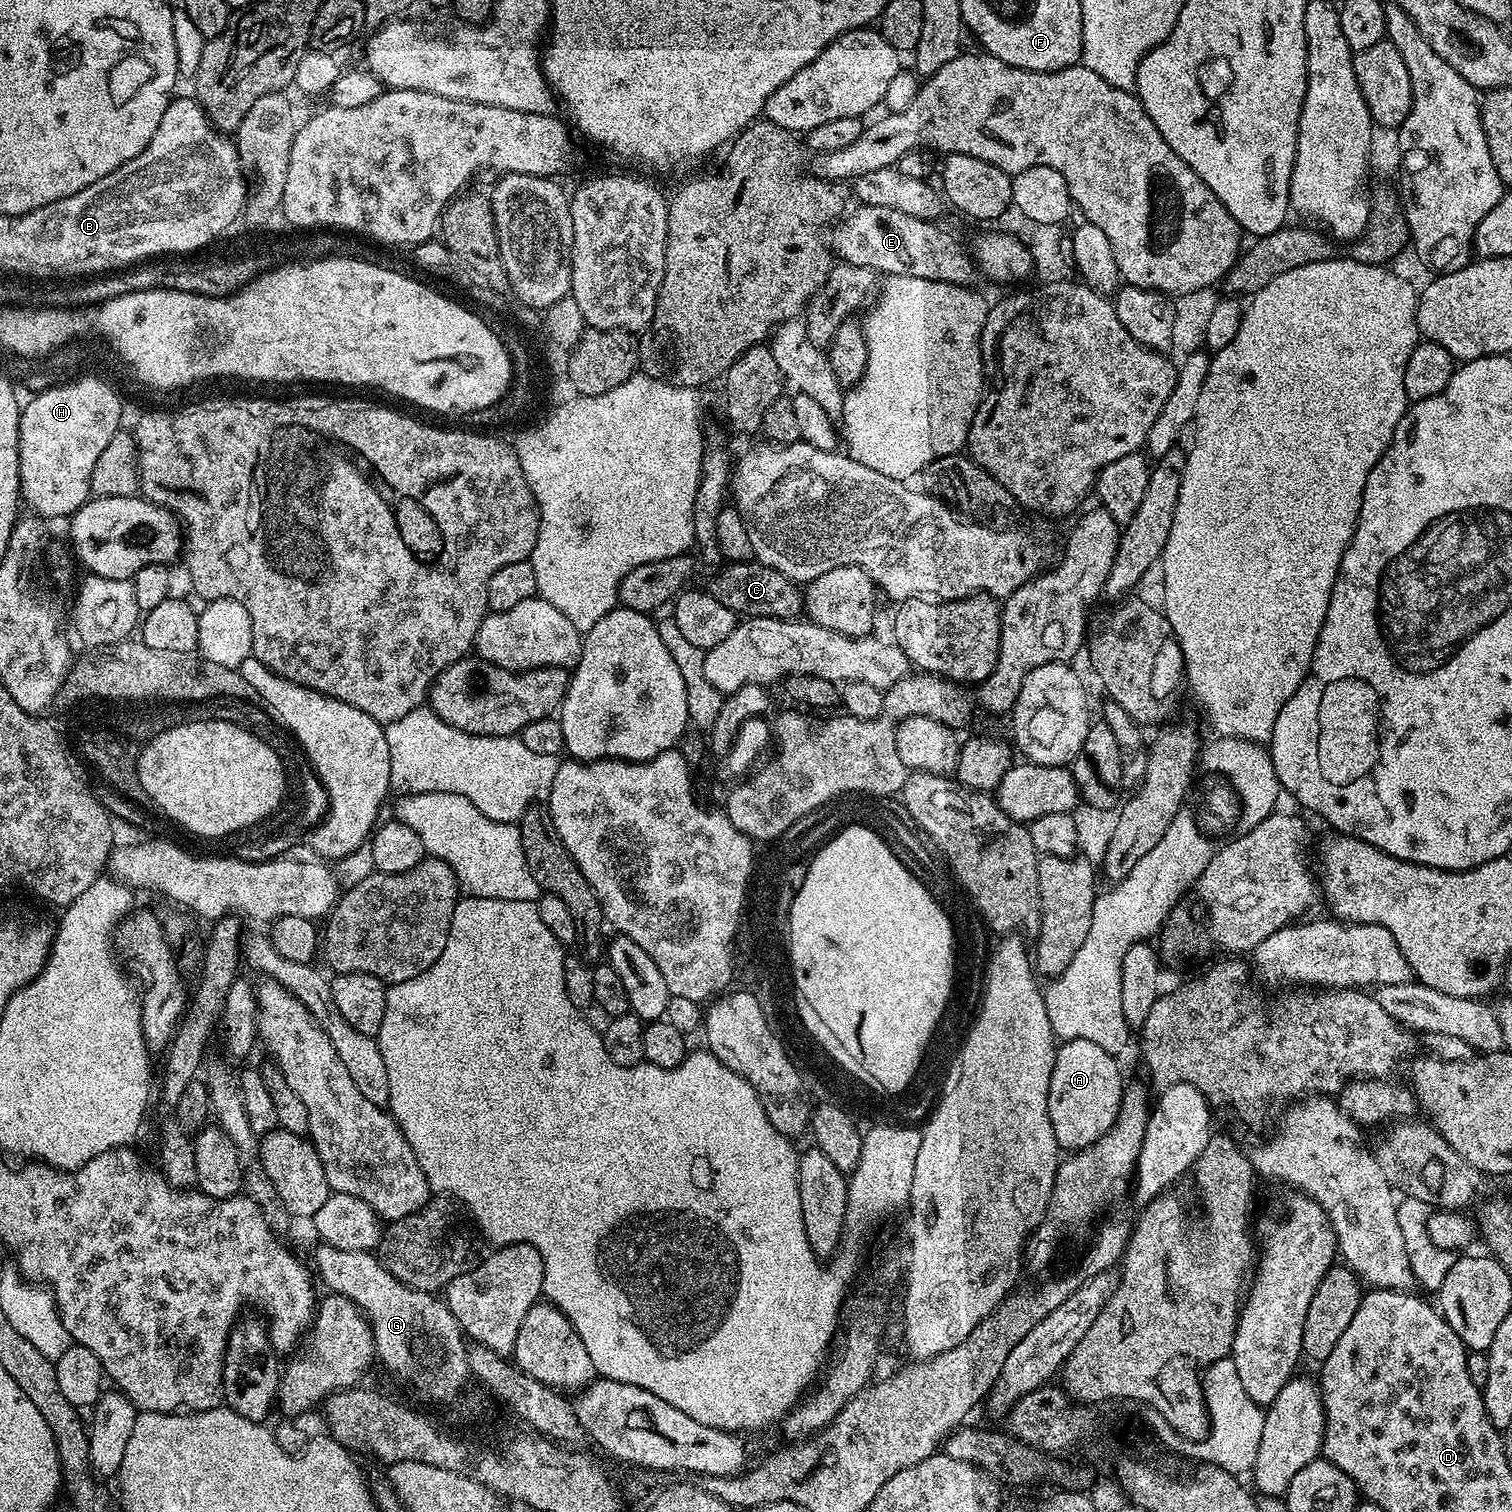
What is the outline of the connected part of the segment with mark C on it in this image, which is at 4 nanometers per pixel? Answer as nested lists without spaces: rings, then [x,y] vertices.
[[[728,562],[713,576],[716,577],[706,584],[706,591],[718,598],[722,606],[730,606],[737,617],[777,616],[779,620],[790,620],[801,615],[804,607],[801,585],[770,566],[759,562]]]

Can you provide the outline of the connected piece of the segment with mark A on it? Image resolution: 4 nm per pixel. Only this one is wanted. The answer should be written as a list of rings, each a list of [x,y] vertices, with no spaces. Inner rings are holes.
[[[1086,1038],[1065,1040],[1057,1047],[1054,1070],[1050,1074],[1048,1113],[1050,1126],[1054,1126],[1054,1138],[1061,1149],[1078,1152],[1098,1142],[1098,1138],[1114,1126],[1126,1083],[1115,1059],[1119,1060],[1112,1052],[1102,1050],[1102,1046],[1086,1042]]]

